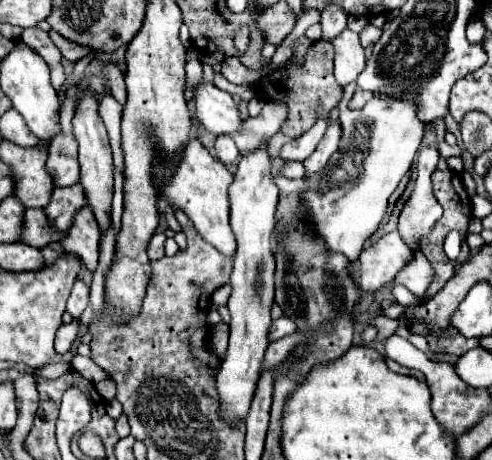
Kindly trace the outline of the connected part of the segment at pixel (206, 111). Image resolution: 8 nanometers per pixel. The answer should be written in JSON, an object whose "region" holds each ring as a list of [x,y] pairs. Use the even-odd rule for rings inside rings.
{"region":[[[198,83],[194,89],[196,119],[214,135],[232,135],[242,127],[242,117],[230,93],[214,85]]]}

